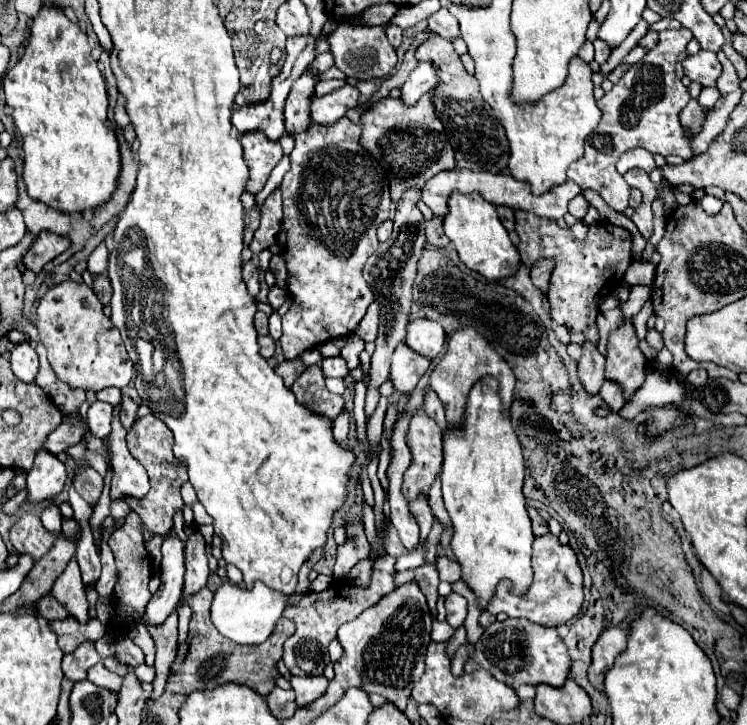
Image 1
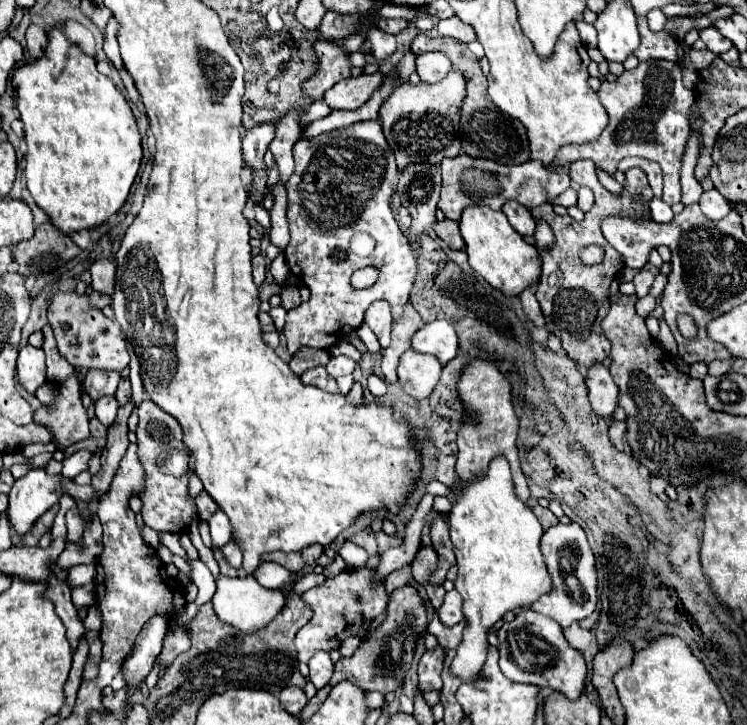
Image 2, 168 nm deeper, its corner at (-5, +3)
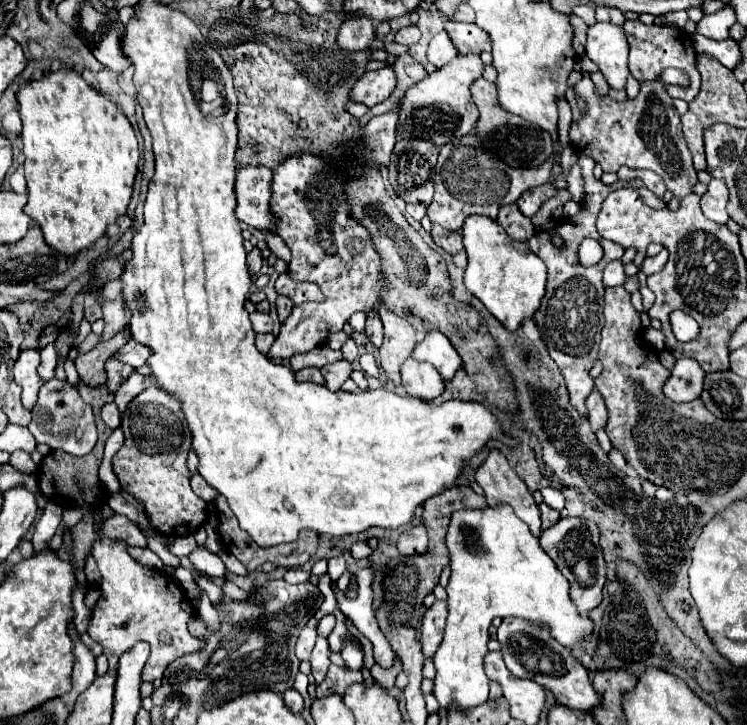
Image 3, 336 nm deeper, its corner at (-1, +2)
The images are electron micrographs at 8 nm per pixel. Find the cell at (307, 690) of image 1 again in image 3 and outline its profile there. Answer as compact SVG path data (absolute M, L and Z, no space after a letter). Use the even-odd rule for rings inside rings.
M319 636L317 644L315 644L313 652L311 652L311 674L313 674L313 678L315 678L317 684L323 682L329 664L331 664L329 662L329 644L327 644L325 638Z

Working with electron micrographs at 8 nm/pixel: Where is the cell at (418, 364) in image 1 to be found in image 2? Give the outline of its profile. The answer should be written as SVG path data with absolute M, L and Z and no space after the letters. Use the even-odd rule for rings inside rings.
M409 349L401 355L399 361L399 383L413 399L421 401L435 389L441 377L441 369L443 367L435 355L425 355Z

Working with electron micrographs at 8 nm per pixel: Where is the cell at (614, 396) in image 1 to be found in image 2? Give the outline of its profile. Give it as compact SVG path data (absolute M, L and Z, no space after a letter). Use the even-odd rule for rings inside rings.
M613 423L611 427L609 427L609 437L611 437L611 443L619 449L619 451L625 451L625 447L623 447L623 433L625 433L625 423Z

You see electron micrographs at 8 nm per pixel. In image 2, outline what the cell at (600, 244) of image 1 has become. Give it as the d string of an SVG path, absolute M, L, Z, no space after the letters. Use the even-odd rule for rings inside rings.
M589 159L583 161L575 161L571 165L571 175L577 175L577 183L579 185L591 185L591 191L595 193L595 205L589 213L585 213L583 221L575 221L571 217L559 217L553 213L551 205L543 205L543 207L535 207L531 213L537 219L545 219L555 235L555 243L547 249L541 249L539 255L543 259L543 273L541 273L541 287L537 289L535 297L541 305L543 317L545 317L545 327L549 329L549 333L561 337L563 349L567 351L569 359L577 361L579 367L589 369L593 363L603 361L609 355L609 341L603 335L601 329L601 321L603 317L609 313L609 285L613 281L613 277L623 269L625 261L623 255L617 253L607 239L603 237L599 223L605 215L613 215L613 213L621 213L623 209L631 209L631 199L629 195L639 193L639 189L643 189L641 197L643 197L643 207L641 211L645 211L649 215L649 199L653 197L653 191L645 179L645 173L641 169L629 169L625 173L625 184L623 185L623 195L613 195L609 193L597 179L595 175L595 163ZM589 243L601 243L605 247L605 261L593 267L587 267L579 261L579 251L589 245ZM571 289L583 289L585 293L567 293Z

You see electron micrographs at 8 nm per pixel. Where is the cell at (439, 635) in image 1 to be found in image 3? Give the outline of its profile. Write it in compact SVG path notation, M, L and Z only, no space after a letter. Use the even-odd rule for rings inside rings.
M395 659L394 665L390 669L383 669L378 664L375 664L370 669L371 675L384 688L390 689L394 686L397 675L402 672L402 664L400 660Z

